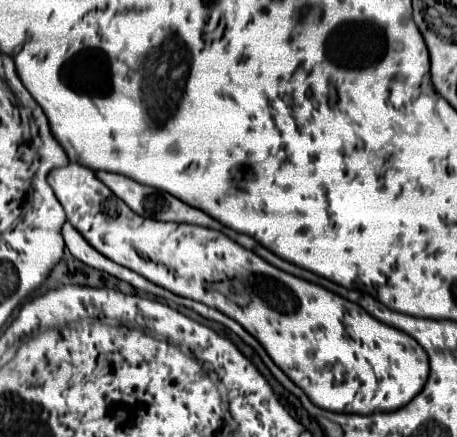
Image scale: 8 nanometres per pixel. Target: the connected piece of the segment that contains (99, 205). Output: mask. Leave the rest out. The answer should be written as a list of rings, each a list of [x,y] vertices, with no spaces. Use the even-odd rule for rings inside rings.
[[[69,164],[63,168],[55,168],[47,180],[57,200],[65,208],[67,220],[83,234],[83,238],[95,250],[99,250],[113,262],[141,274],[153,284],[159,284],[169,292],[175,292],[177,296],[185,296],[191,300],[199,300],[207,306],[219,308],[219,312],[243,324],[243,328],[247,328],[247,332],[251,332],[263,344],[275,364],[279,364],[279,368],[283,368],[283,372],[287,372],[287,376],[295,380],[295,384],[299,384],[299,388],[303,388],[309,400],[315,402],[319,408],[341,414],[393,412],[409,404],[423,390],[429,378],[427,352],[419,346],[419,342],[415,342],[415,338],[379,322],[377,318],[371,318],[359,304],[349,302],[325,290],[323,286],[317,286],[271,266],[255,252],[239,246],[217,230],[207,230],[203,226],[193,224],[155,222],[151,218],[137,216],[123,200],[119,200],[107,186],[103,186],[103,182],[95,176],[93,170],[85,166]],[[237,278],[245,278],[245,288],[241,284],[243,294],[239,302],[237,298],[233,300],[233,296],[239,294]]]

